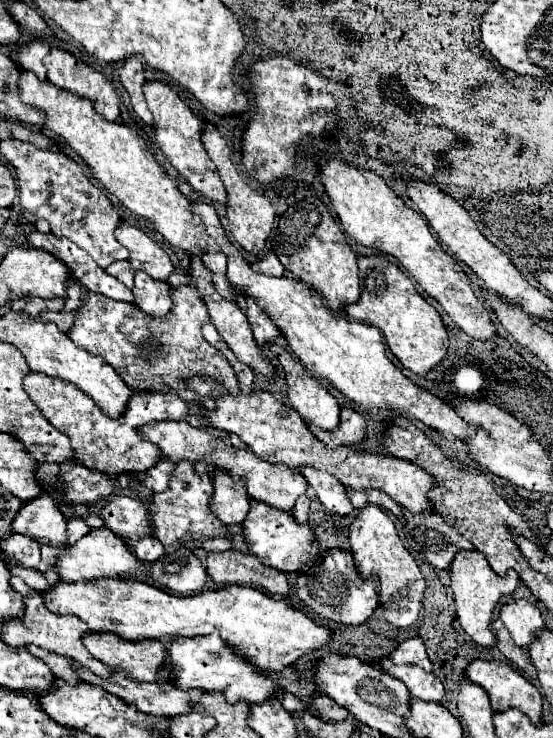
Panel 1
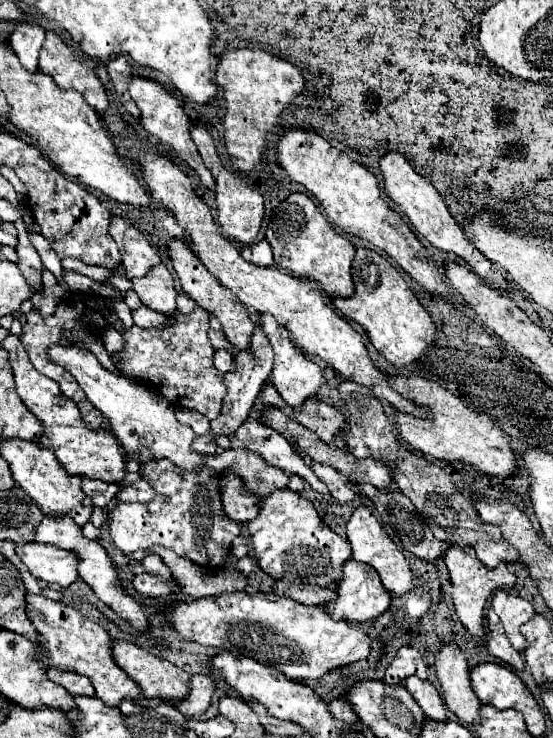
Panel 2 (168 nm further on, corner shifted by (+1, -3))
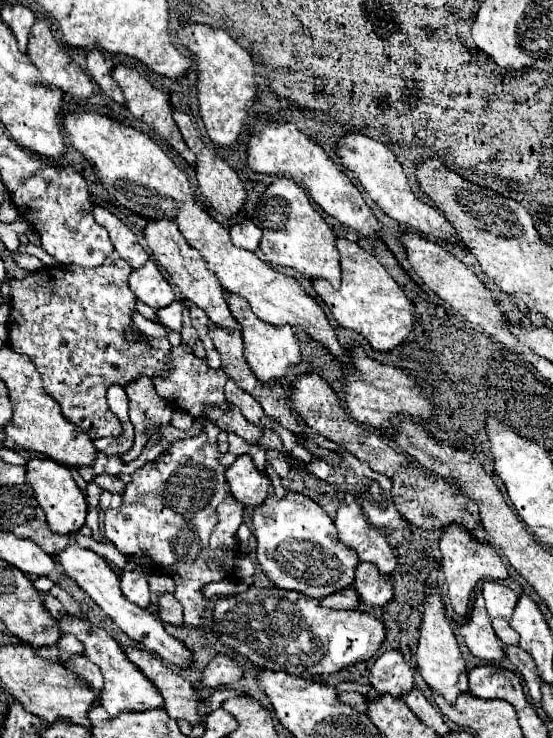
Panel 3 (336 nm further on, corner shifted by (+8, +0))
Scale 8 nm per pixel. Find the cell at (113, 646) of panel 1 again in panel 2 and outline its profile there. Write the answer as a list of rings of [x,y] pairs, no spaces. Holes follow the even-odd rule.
[[[114,639],[112,641],[112,659],[118,663],[118,667],[130,677],[134,679],[134,683],[138,683],[142,695],[146,697],[162,697],[162,699],[182,699],[188,695],[188,679],[190,675],[176,667],[174,663],[158,657],[158,655],[152,655],[150,651],[138,647],[136,643],[132,641],[124,641],[124,639]]]

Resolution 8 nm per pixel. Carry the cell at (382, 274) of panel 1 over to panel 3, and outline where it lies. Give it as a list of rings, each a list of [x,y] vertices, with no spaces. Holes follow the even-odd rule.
[[[345,238],[335,242],[341,256],[341,286],[333,288],[327,280],[313,280],[317,296],[327,304],[333,318],[343,326],[363,334],[373,350],[391,350],[399,346],[413,326],[411,302],[405,298],[399,284],[387,274],[387,270],[363,248]]]

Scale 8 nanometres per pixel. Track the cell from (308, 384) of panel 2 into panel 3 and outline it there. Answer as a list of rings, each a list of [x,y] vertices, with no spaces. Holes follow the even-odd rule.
[[[225,292],[225,300],[229,304],[229,310],[231,314],[235,316],[235,320],[241,324],[241,334],[243,334],[243,356],[247,360],[247,364],[251,366],[253,374],[261,380],[261,382],[269,382],[269,380],[279,380],[287,370],[289,366],[295,366],[299,364],[301,360],[301,354],[299,354],[299,342],[291,330],[291,326],[273,326],[273,324],[267,324],[263,320],[259,320],[247,300],[243,300],[241,296],[235,296],[235,294],[229,294]]]

